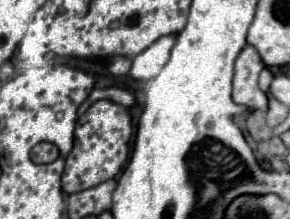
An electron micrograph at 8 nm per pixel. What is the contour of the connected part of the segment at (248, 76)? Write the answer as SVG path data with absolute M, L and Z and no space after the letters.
M248 44L236 58L232 92L236 104L244 104L254 110L268 110L268 96L258 88L258 74L262 68L264 64L258 50Z

